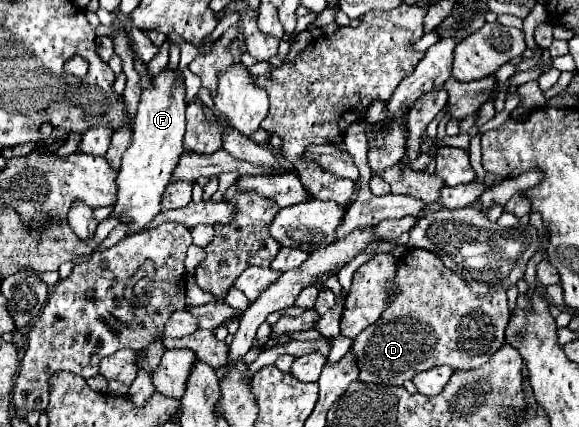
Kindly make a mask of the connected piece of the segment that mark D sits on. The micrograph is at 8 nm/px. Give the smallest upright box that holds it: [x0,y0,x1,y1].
[351,250,509,386]

